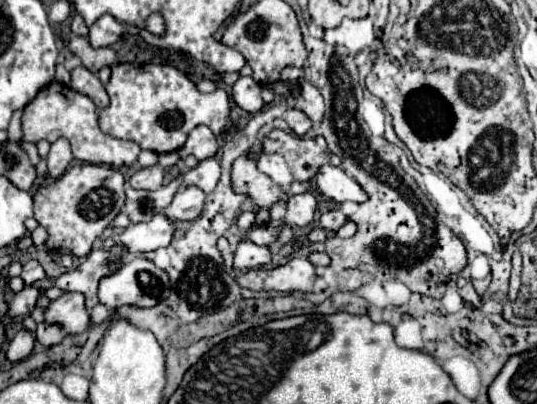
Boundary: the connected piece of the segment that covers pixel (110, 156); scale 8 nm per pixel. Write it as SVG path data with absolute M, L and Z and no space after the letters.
M51 82L45 88L39 90L37 98L33 98L25 108L21 116L21 128L27 142L37 144L39 140L47 140L53 144L57 138L67 138L71 142L71 152L77 160L89 162L89 164L109 164L113 168L119 166L133 166L137 162L137 156L141 152L139 144L129 140L119 140L109 134L105 134L99 128L97 122L97 106L93 100L85 94L79 94L71 90L65 84Z

